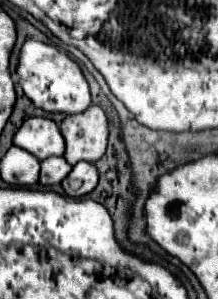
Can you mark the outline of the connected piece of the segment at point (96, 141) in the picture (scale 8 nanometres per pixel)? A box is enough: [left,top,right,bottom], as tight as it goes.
[61,104,109,164]

